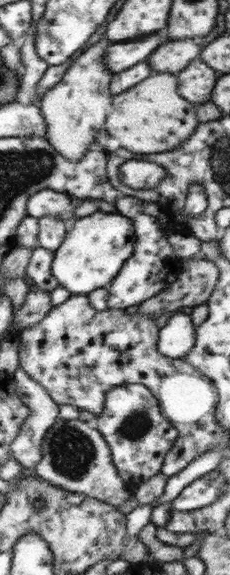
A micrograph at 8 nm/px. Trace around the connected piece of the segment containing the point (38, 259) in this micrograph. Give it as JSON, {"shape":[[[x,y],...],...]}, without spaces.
{"shape":[[[43,247],[34,250],[32,261],[28,265],[27,280],[35,288],[50,293],[60,287],[60,283],[52,274],[55,257],[56,254],[53,250],[47,250],[47,248]]]}

